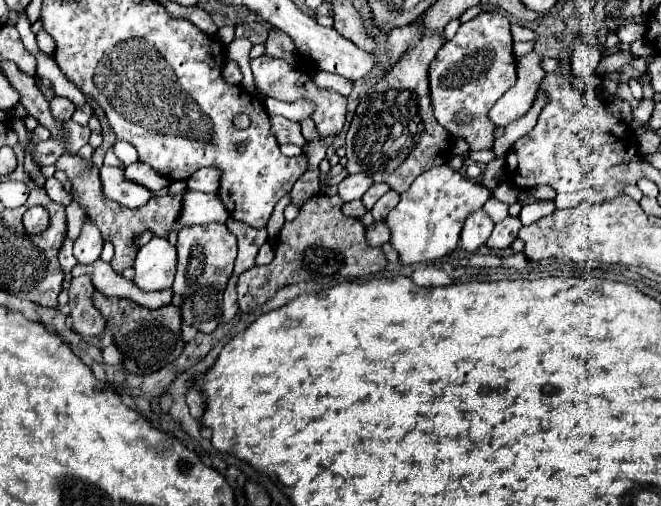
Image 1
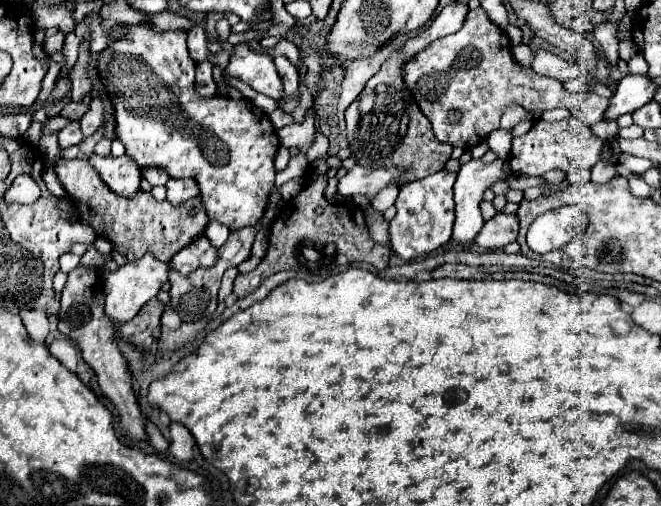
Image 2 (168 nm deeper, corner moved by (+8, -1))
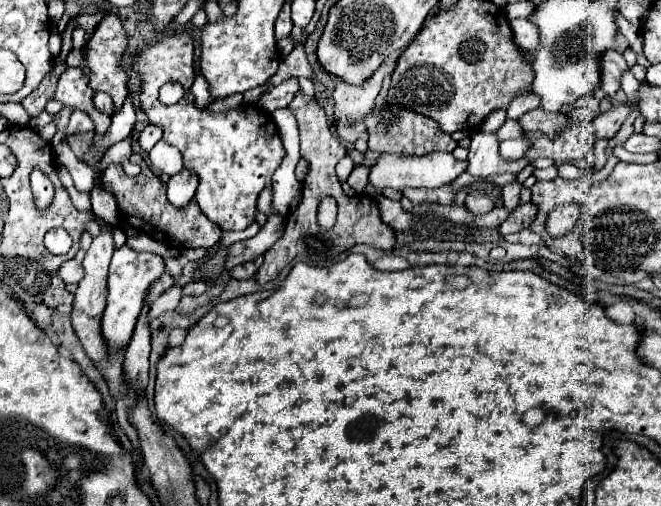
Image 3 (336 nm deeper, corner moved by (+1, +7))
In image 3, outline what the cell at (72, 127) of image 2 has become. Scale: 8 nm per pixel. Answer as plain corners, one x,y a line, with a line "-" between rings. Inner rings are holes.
73,111
71,113
71,121
67,125
67,135
83,133
83,131
93,131
93,121
91,121
91,117
87,117
87,113

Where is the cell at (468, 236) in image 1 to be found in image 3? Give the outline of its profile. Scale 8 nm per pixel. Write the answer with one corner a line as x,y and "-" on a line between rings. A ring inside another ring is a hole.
475,133
471,137
469,147
469,159
467,159
467,173
473,177
493,177
499,173
519,173
529,164
535,168
547,168
554,164
549,158
537,159
529,163
524,158
510,161
499,157
499,143
495,133

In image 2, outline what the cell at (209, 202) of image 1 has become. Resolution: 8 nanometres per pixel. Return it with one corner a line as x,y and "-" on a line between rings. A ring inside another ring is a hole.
210,221
208,227
206,227
206,237
208,237
208,241
210,241
216,249
220,249
220,247
226,243
228,233
230,233
230,231
224,229
224,225
216,225
216,221

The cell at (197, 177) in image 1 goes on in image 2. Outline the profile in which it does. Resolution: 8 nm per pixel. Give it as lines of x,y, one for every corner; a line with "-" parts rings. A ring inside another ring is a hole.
170,179
166,183
168,189
168,201
172,201
172,205
182,205
184,201
196,197
200,191
196,189
196,181
192,179

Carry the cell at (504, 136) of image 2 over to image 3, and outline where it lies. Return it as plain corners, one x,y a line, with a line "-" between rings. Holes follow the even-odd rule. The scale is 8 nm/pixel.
495,111
495,113
491,113
491,115
487,115
485,117
485,121
483,121
483,125
481,125
481,131
483,133
495,133
495,131
499,131
499,127
505,123
505,111

